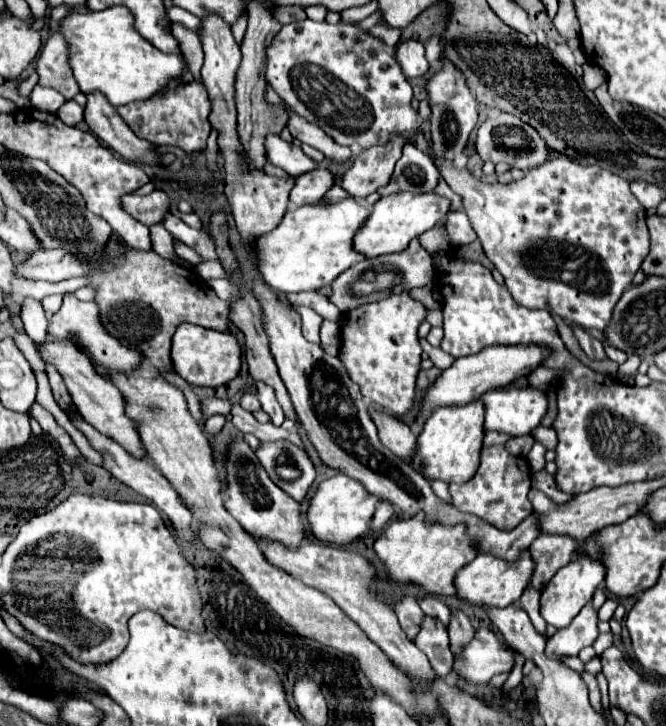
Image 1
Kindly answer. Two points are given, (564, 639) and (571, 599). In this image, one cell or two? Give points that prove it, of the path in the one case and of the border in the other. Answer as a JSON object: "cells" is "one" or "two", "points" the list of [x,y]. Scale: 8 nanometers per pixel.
{"cells":"two","points":[[558,630],[568,627],[574,620],[574,617],[587,604],[590,604]]}

